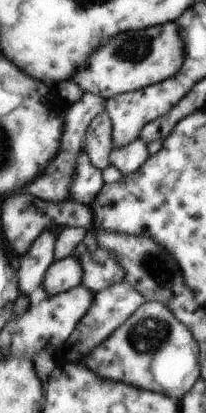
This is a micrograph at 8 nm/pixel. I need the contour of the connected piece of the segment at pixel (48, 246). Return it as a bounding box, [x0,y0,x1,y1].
[18,230,57,295]

